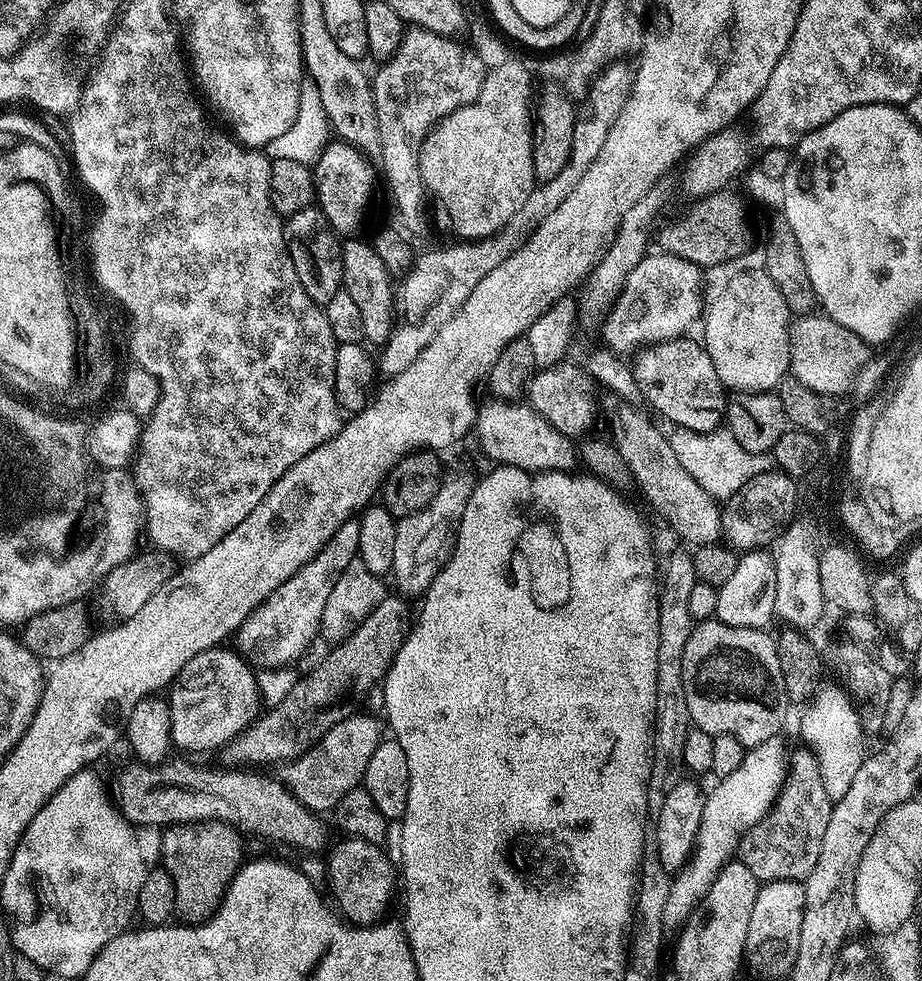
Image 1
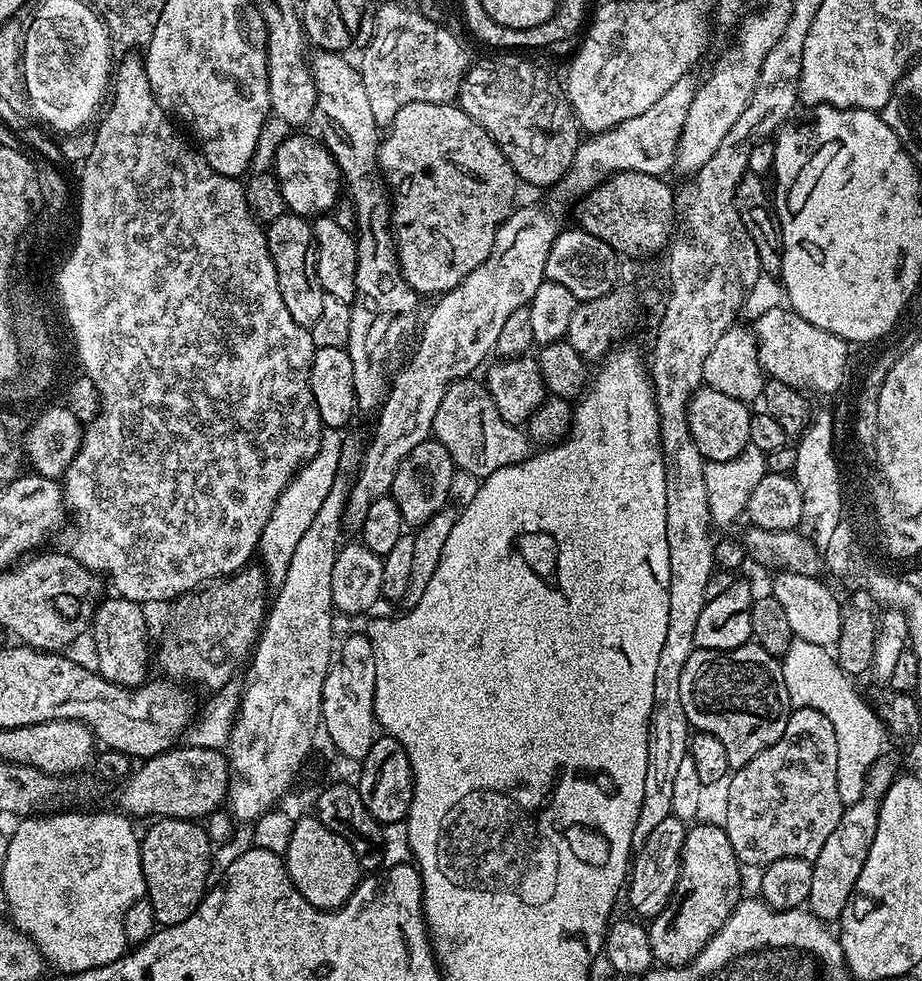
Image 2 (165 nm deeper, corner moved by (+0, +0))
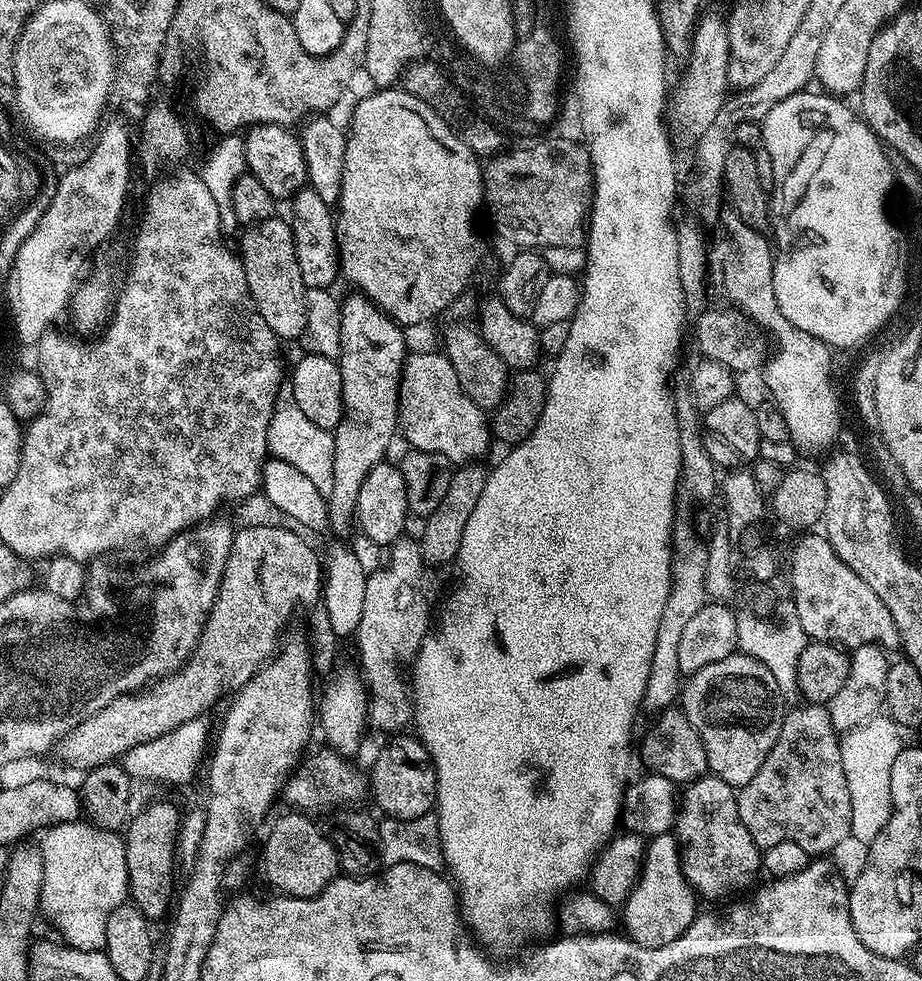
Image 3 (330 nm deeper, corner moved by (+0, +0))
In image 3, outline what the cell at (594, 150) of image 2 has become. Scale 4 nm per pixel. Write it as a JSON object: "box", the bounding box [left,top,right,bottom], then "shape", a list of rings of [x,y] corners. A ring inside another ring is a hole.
{"box":[670,12,729,138],"shape":[[[712,12],[701,15],[696,33],[692,39],[692,53],[686,62],[688,68],[680,80],[680,89],[670,96],[670,124],[684,136],[695,138],[714,122],[718,110],[722,110],[724,101],[729,99],[728,83],[728,21],[723,15]]]}

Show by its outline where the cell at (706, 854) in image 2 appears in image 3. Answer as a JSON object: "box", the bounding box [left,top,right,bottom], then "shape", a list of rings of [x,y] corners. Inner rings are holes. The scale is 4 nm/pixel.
{"box":[622,831,698,948],"shape":[[[671,831],[647,841],[644,863],[634,890],[622,905],[622,928],[629,940],[643,948],[657,948],[674,942],[695,922],[698,897],[680,865],[680,843]]]}

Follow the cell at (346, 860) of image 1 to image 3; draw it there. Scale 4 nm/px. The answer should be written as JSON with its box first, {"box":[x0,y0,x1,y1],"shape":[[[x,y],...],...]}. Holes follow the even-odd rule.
{"box":[264,810,341,898],"shape":[[[299,810],[289,811],[289,816],[284,816],[268,832],[264,840],[264,876],[276,887],[277,893],[285,896],[297,896],[298,898],[311,898],[319,896],[331,880],[341,875],[340,854],[336,850],[335,843],[327,836],[318,825],[315,824],[311,815]]]}

